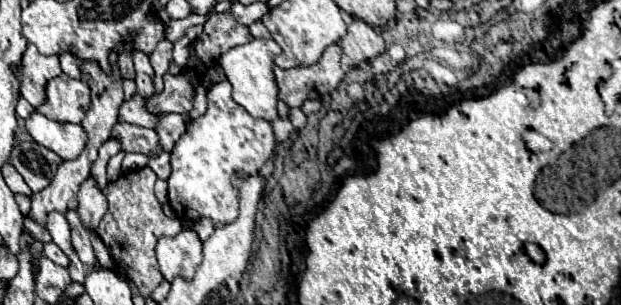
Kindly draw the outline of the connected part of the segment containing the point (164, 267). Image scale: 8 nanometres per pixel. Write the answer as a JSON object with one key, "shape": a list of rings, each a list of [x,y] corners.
{"shape":[[[194,228],[182,230],[172,238],[160,238],[156,254],[164,280],[172,282],[176,276],[192,278],[202,262],[202,240],[194,232]]]}

